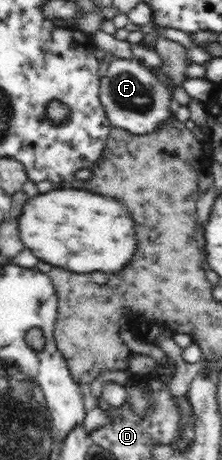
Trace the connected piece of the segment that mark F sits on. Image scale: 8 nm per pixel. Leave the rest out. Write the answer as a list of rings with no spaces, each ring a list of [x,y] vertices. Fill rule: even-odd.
[[[114,58],[108,62],[106,75],[99,81],[99,98],[104,106],[104,111],[114,128],[122,128],[133,135],[147,135],[158,131],[169,120],[173,121],[174,103],[171,100],[171,93],[167,87],[156,78],[146,67],[137,59]]]

